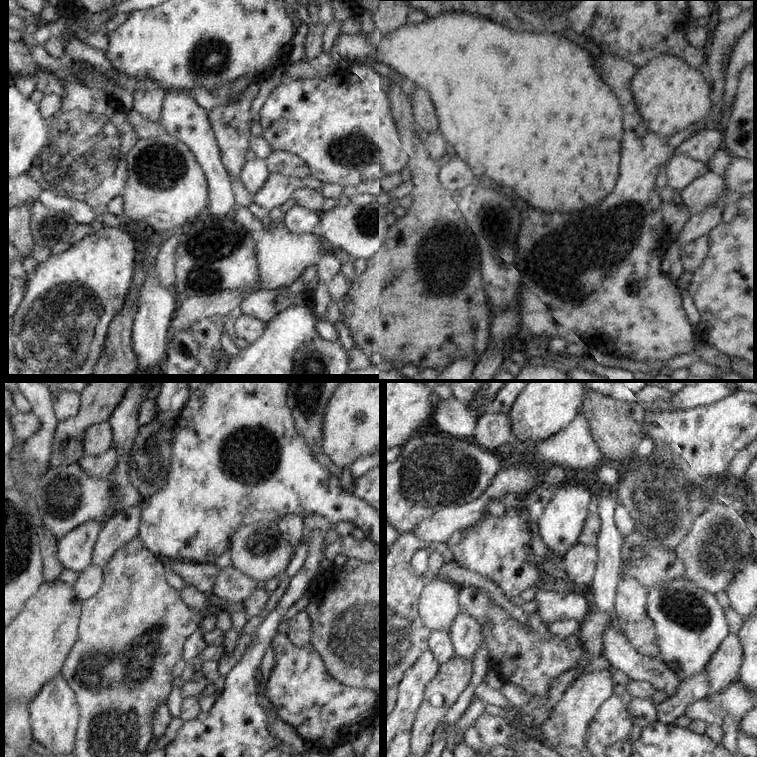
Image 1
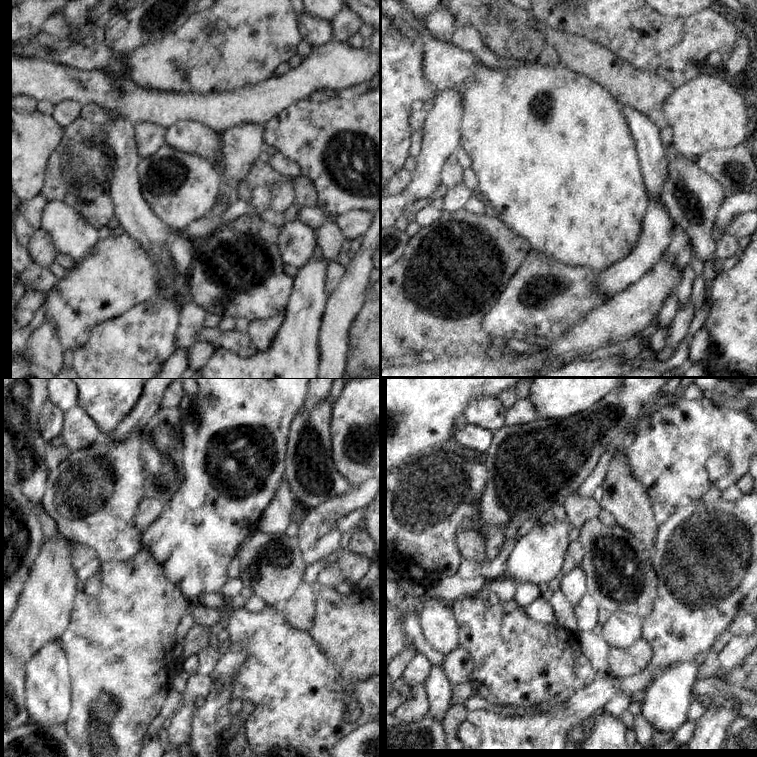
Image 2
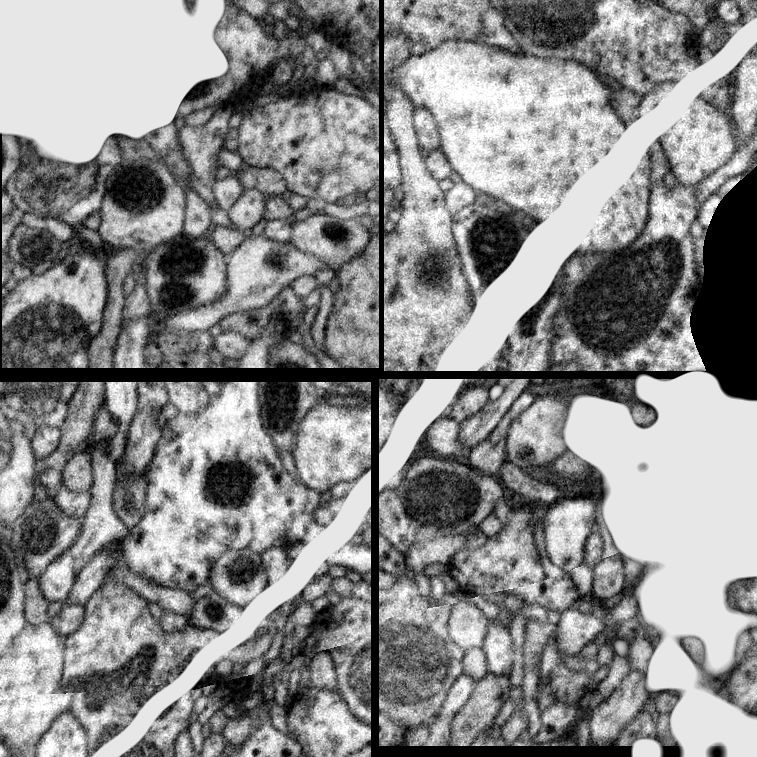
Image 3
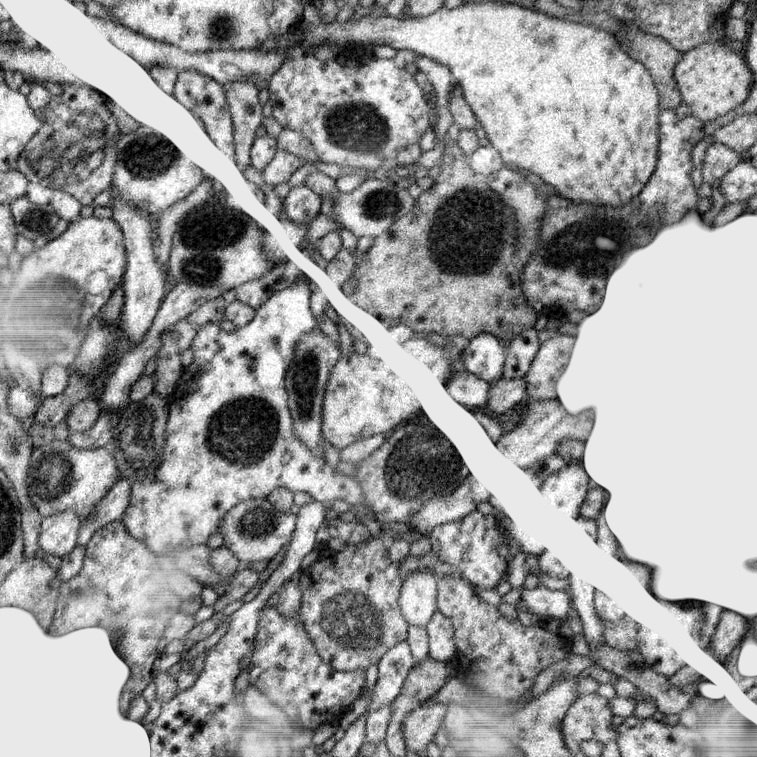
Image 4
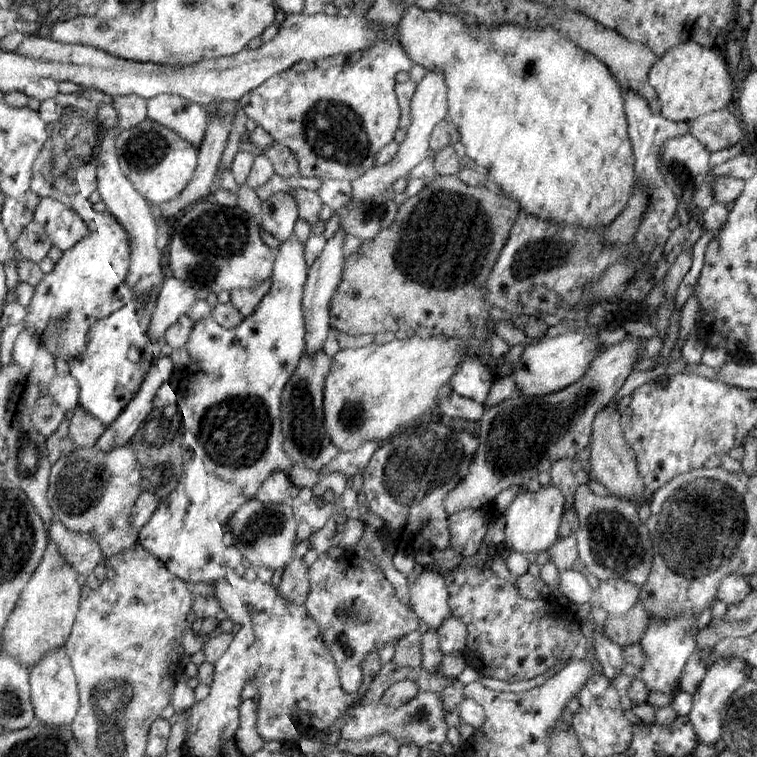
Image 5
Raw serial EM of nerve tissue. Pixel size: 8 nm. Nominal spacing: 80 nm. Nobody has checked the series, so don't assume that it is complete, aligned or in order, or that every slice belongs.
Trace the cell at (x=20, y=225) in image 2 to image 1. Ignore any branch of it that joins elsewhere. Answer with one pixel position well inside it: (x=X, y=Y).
(x=13, y=191)

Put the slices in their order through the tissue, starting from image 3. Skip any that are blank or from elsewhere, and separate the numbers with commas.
3, 1, 4, 5, 2

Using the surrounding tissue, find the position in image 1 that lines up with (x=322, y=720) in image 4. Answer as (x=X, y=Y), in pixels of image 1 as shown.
(x=340, y=737)

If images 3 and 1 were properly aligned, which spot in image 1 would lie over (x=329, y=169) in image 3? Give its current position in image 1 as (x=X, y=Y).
(x=353, y=154)

